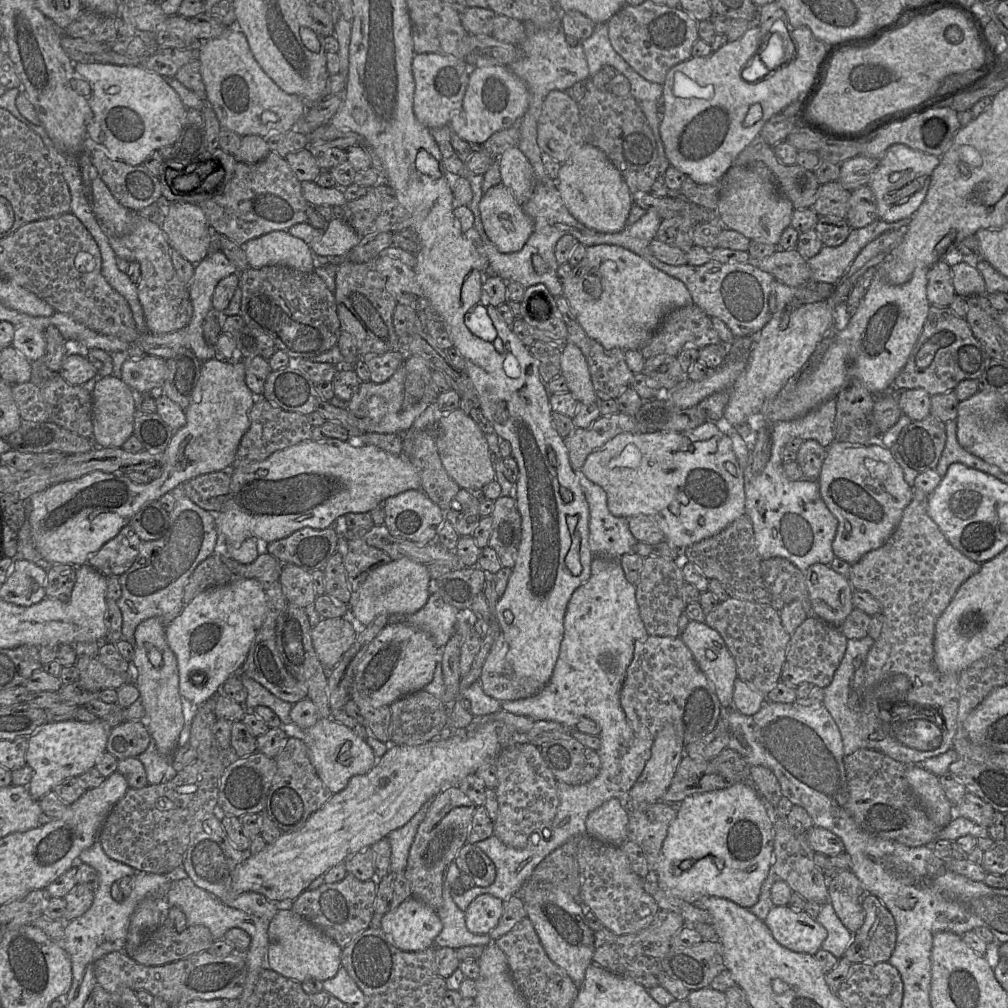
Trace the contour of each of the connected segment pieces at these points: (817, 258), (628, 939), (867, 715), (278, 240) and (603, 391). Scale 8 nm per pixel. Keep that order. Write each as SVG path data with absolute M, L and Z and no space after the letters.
M876 219L860 229L851 229L844 243L837 247L823 246L820 252L807 260L814 283L835 285L848 271L860 251L884 232L908 226L908 219L885 222Z
M659 909L651 924L637 933L617 935L603 928L594 932L593 963L615 975L631 978L646 989L655 987L665 974L663 961L671 948L672 938L684 925L680 914Z
M914 489L913 498L904 509L902 518L889 537L889 539L879 548L869 551L859 561L851 564L849 581L854 590L861 590L870 593L882 605L882 612L885 616L885 623L879 638L869 650L863 682L862 698L860 703L860 726L862 728L862 738L866 742L866 748L880 751L892 759L905 765L918 765L925 760L939 756L948 750L953 749L953 739L957 731L957 714L959 707L958 680L959 673L947 674L940 672L934 664L934 637L935 626L938 618L947 608L959 587L972 575L981 569L981 564L971 560L959 550L955 549L946 539L937 524L930 518L927 512L929 495Z
M273 231L239 245L251 268L285 265L313 272L314 254L309 245L286 231Z
M578 322L568 326L567 331L568 342L578 346L586 358L599 400L616 399L631 386L634 373L627 366L622 349L604 348L590 338Z

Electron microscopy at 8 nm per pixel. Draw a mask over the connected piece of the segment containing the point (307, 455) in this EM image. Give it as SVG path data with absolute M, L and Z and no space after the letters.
M335 438L324 440L310 439L301 441L295 445L272 453L269 457L262 461L254 462L235 469L232 468L230 478L230 492L228 494L227 500L221 510L217 513L214 513L217 530L217 543L214 553L227 553L227 548L236 549L248 538L257 538L269 543L285 538L291 535L293 532L304 527L311 527L319 530L332 527L338 517L347 513L370 512L380 502L385 501L390 496L394 496L411 489L421 489L421 480L418 473L409 459L403 454L394 455L374 445L354 446L348 441Z

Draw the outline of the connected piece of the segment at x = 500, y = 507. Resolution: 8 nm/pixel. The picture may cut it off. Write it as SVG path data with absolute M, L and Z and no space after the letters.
M498 497L491 516L492 531L487 546L495 550L502 567L512 569L521 541L521 516L515 498Z

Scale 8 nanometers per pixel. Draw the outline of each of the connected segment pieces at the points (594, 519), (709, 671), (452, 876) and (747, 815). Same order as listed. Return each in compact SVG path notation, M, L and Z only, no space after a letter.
M575 470L574 474L589 507L589 546L593 556L620 559L624 554L634 553L634 547L638 541L629 530L628 518L612 515L607 506L607 495L604 489L590 481L581 470Z
M690 620L680 638L713 685L721 706L733 707L737 665L722 636L705 622Z
M451 862L444 872L442 906L437 914L443 924L442 931L435 939L437 948L453 948L455 950L464 946L486 946L492 939L489 935L471 933L465 923L463 912L453 901L451 894L454 882L460 878L461 871L456 863Z
M737 782L724 789L690 795L678 804L655 874L662 889L699 908L703 907L706 897L716 896L749 909L757 903L771 870L773 849L774 824L767 804L751 783Z

